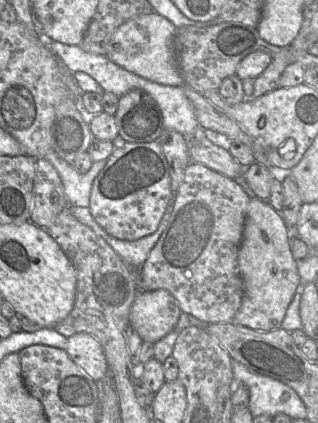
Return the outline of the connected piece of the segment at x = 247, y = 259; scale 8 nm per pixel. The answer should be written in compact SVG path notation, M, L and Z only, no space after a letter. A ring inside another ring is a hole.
M258 197L249 200L237 260L244 294L232 323L257 331L281 328L287 308L299 286L300 277L290 250L288 229L279 212L268 201Z

